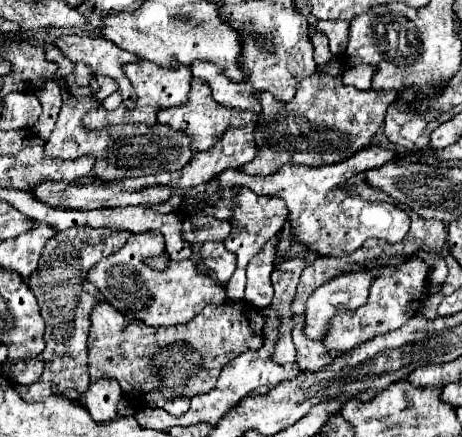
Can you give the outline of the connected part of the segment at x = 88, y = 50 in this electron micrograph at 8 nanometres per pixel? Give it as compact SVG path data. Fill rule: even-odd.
M61 34L55 40L55 46L67 54L73 62L85 62L93 68L95 74L111 76L118 84L118 92L123 97L123 103L129 109L136 104L137 95L129 79L121 70L125 62L139 62L139 58L127 50L121 50L113 42L105 38L87 38L77 34Z

